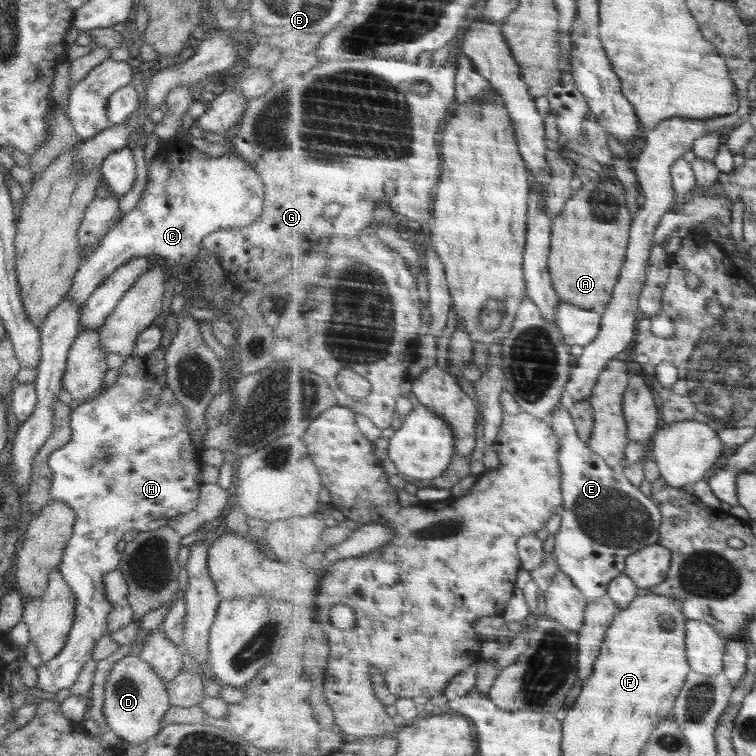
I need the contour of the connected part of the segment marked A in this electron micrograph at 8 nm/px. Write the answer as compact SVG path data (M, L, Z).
M604 174L585 183L568 201L564 212L554 219L550 259L554 284L562 296L562 301L586 309L594 309L598 305L608 306L611 303L619 284L620 274L623 274L622 268L626 264L634 219L634 214L628 208L626 190Z

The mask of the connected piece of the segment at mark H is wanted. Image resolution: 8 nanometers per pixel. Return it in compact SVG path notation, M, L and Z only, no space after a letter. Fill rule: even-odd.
M161 346L154 352L140 356L132 354L124 358L125 362L122 367L119 368L120 375L116 381L113 381L111 386L106 386L103 390L90 399L83 401L75 410L71 410L71 440L64 446L57 448L51 452L49 456L49 465L53 472L53 479L51 484L51 500L62 501L67 504L75 512L75 523L73 526L73 533L70 540L66 543L63 550L62 560L60 561L58 572L60 576L64 578L64 581L68 583L70 589L76 599L75 617L73 620L72 628L68 633L64 648L60 649L60 652L52 659L43 662L37 668L38 683L37 688L44 690L44 692L57 693L62 688L69 688L76 680L78 680L80 671L85 662L92 659L92 651L94 650L96 641L107 630L107 616L108 613L114 608L114 604L105 596L104 588L104 575L105 573L116 572L119 569L119 562L121 561L121 553L116 551L116 544L123 540L122 536L129 530L149 531L160 527L166 528L169 518L178 516L179 514L186 514L196 508L199 503L199 482L197 476L199 476L199 470L201 470L201 456L195 445L192 444L192 438L190 432L188 432L188 418L184 405L173 395L173 392L169 390L167 385L167 377L165 374L165 358L164 351Z

